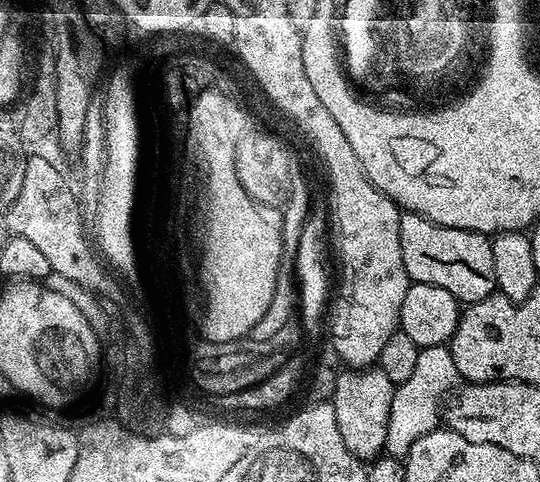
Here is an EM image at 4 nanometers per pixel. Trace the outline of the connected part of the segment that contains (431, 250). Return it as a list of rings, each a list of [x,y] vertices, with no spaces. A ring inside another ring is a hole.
[[[404,212],[400,217],[400,241],[402,242],[402,260],[406,266],[409,281],[442,286],[442,290],[450,290],[450,294],[454,294],[454,298],[465,305],[477,304],[482,298],[496,292],[494,250],[491,239],[485,233],[442,226],[427,220],[417,212]]]

